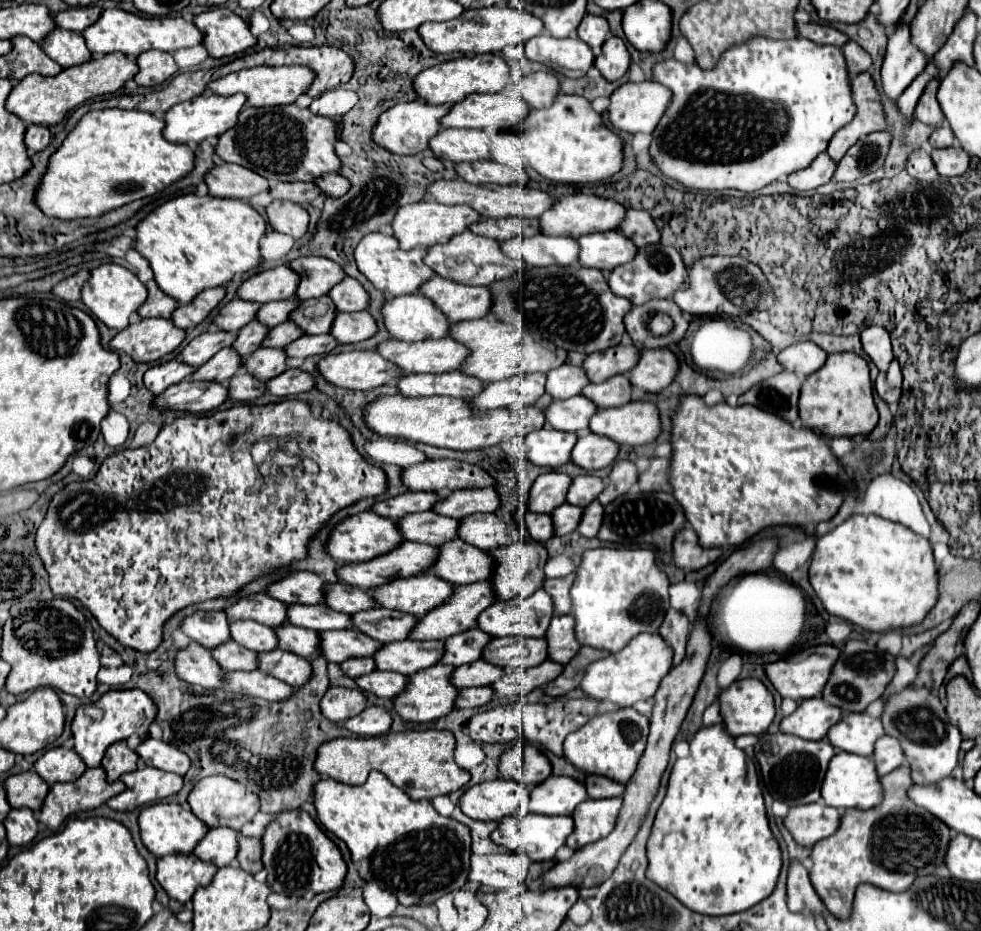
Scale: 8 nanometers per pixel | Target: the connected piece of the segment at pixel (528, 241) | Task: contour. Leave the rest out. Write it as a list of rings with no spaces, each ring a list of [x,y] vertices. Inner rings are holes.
[[[532,235],[532,237],[514,237],[500,243],[502,253],[512,259],[524,259],[534,267],[548,265],[572,265],[576,263],[576,239],[560,235]]]

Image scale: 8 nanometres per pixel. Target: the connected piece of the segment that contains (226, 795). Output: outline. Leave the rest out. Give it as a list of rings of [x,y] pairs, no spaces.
[[[212,775],[212,777],[204,777],[200,779],[194,789],[188,795],[188,803],[194,815],[198,815],[210,829],[214,827],[232,827],[236,831],[240,831],[240,825],[250,821],[258,809],[260,809],[260,799],[256,797],[256,793],[248,791],[246,785],[242,785],[240,781],[234,781],[226,775]]]

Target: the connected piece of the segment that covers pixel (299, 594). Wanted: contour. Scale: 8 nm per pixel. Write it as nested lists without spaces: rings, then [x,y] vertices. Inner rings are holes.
[[[288,571],[282,579],[268,585],[266,593],[282,603],[322,603],[324,581],[312,571]]]

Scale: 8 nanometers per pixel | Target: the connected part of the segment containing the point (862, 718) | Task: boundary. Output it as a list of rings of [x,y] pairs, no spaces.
[[[868,713],[844,715],[844,719],[836,723],[832,731],[828,731],[828,739],[836,749],[866,757],[874,753],[874,743],[882,735],[884,735],[882,721],[870,717]]]

